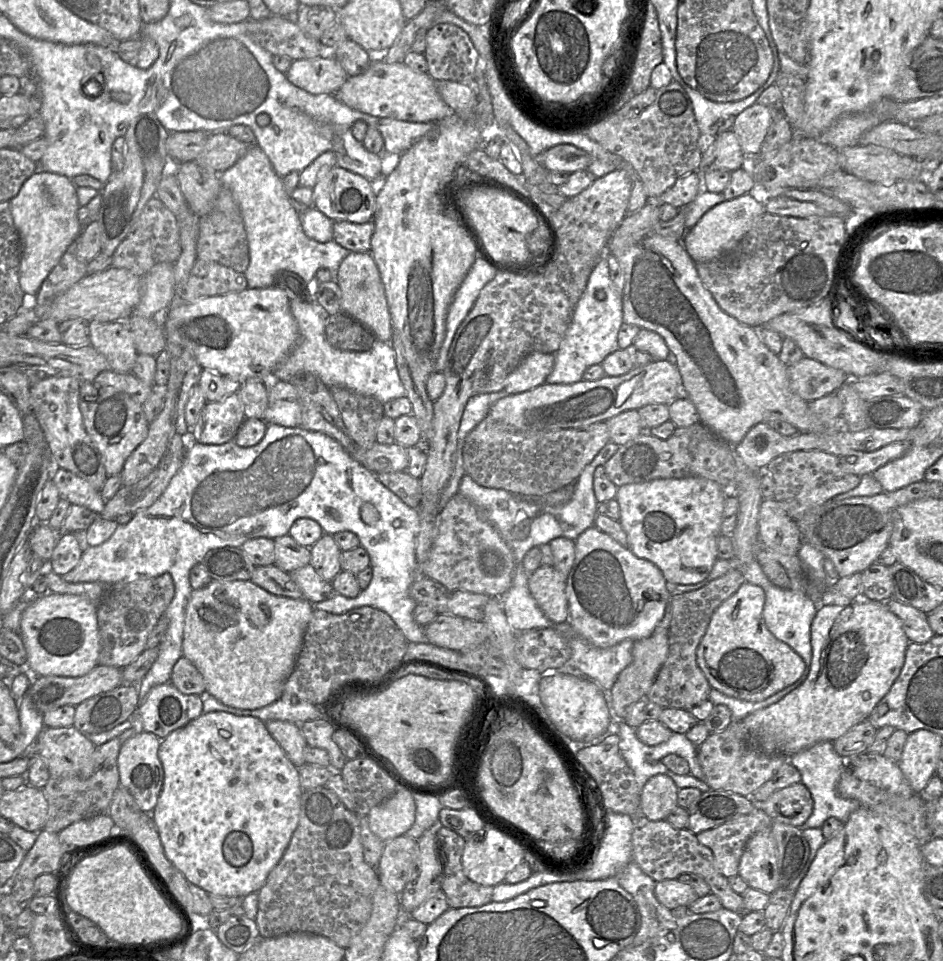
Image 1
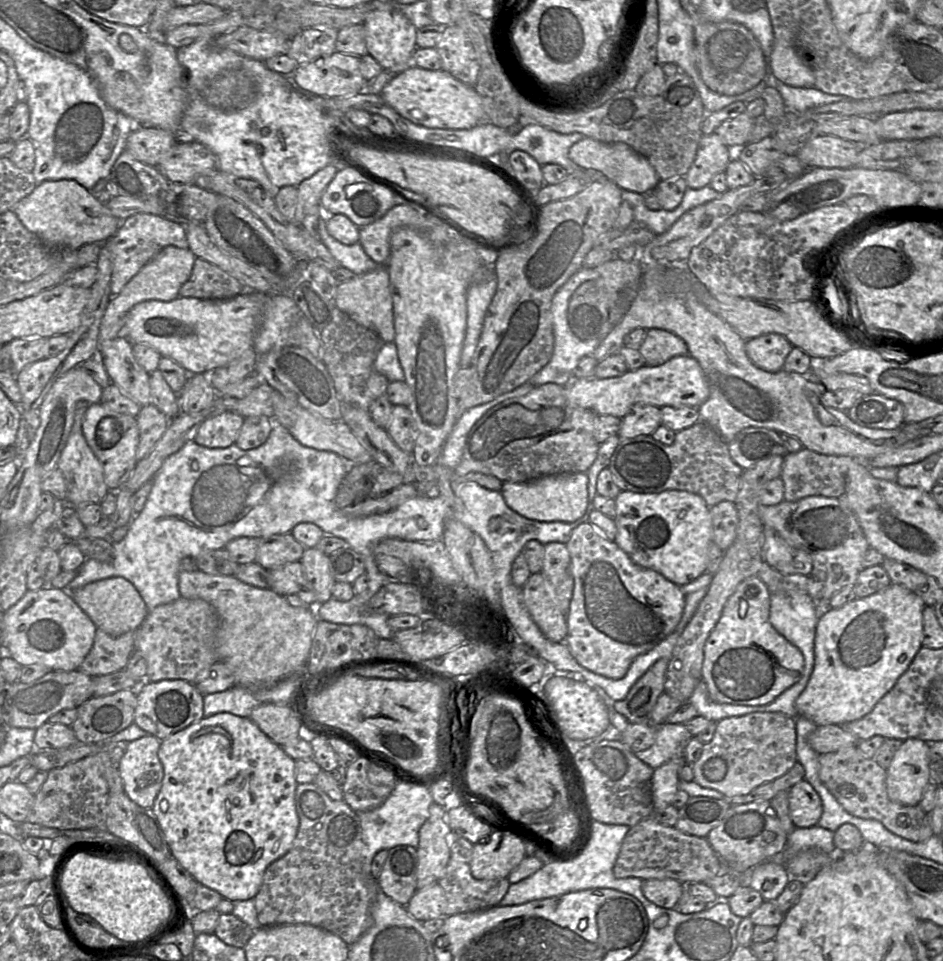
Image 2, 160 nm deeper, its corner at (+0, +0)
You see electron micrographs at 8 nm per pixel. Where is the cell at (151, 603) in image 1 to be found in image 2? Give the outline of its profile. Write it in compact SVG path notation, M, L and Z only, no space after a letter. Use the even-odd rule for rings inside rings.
M97 628L89 653L77 669L97 677L125 669L135 651L135 631L113 637Z

